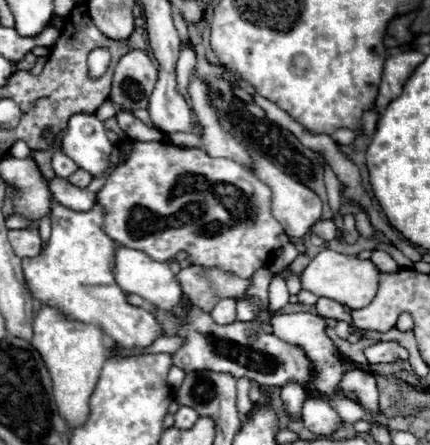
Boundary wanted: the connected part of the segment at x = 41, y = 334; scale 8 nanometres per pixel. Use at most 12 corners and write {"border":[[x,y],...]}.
{"border":[[43,304],[33,322],[59,414],[85,424],[109,358],[95,324]]}

